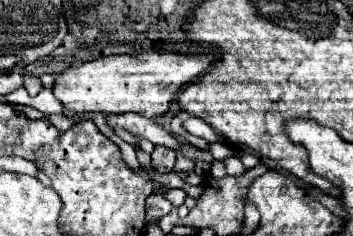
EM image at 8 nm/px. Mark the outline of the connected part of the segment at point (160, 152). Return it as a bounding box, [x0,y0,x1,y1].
[152,146,176,174]

